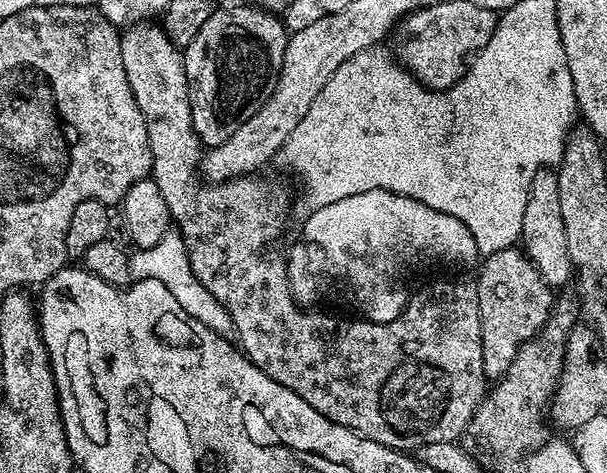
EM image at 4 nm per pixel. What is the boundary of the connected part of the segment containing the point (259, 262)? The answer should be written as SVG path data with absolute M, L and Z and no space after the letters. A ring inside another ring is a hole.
M145 20L142 22L136 22L132 26L127 27L121 33L120 36L120 47L122 48L122 68L126 70L126 80L130 84L130 92L134 94L134 100L138 104L138 112L142 112L142 120L146 126L146 136L148 137L148 144L150 146L150 156L152 157L152 173L151 178L158 184L158 189L162 192L163 199L166 200L166 208L170 210L170 216L172 217L175 229L180 231L182 240L186 244L186 252L188 253L188 259L190 260L190 268L194 272L194 276L202 284L202 288L206 288L206 292L210 292L210 296L214 296L214 300L218 300L218 304L222 304L222 308L226 308L226 312L230 316L232 321L232 329L234 331L235 341L238 343L241 350L243 350L244 355L249 358L252 363L258 368L262 368L262 372L266 372L266 376L270 376L270 380L278 380L278 384L282 384L282 388L290 388L290 392L294 392L294 396L302 396L302 400L306 400L306 404L310 404L310 408L314 408L314 412L322 412L322 416L326 416L326 420L334 420L334 424L342 424L346 428L350 428L354 433L361 434L364 438L369 438L374 440L378 444L383 446L389 446L391 450L403 450L405 452L415 451L417 446L425 446L426 444L434 444L435 442L455 442L459 439L461 435L465 433L468 429L468 421L474 416L474 412L480 406L481 400L483 400L486 393L486 379L484 376L484 365L482 364L482 320L478 316L478 292L476 291L475 281L468 280L468 282L432 282L428 286L428 290L424 290L421 294L413 293L408 299L408 305L404 307L404 310L400 315L398 315L394 320L389 322L370 322L367 320L352 320L356 322L347 322L346 319L340 318L336 319L332 314L323 314L323 309L320 308L301 308L298 303L294 300L292 295L292 289L288 283L288 263L286 261L285 255L280 254L275 250L272 245L280 238L280 233L284 230L284 225L288 222L288 209L293 209L294 198L288 195L288 186L284 182L278 182L274 178L258 178L260 176L245 176L231 178L226 182L210 182L207 180L201 180L198 177L198 167L201 165L202 157L202 143L199 136L194 132L194 124L192 123L192 113L190 112L190 92L188 91L188 81L186 80L186 68L184 67L184 55L182 53L181 47L173 44L170 39L166 36L163 25L157 24L152 20Z

